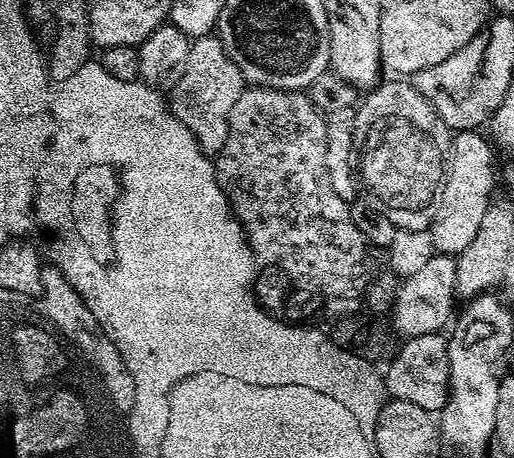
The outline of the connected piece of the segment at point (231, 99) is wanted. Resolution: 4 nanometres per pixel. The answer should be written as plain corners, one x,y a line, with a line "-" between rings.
216,34
196,36
189,44
187,65
183,77
172,84
173,99
171,110
175,118
193,135
199,133
197,139
201,150
210,157
216,157
225,149
229,136
229,118
235,101
239,101
243,90
243,80
235,61
227,57
220,39

